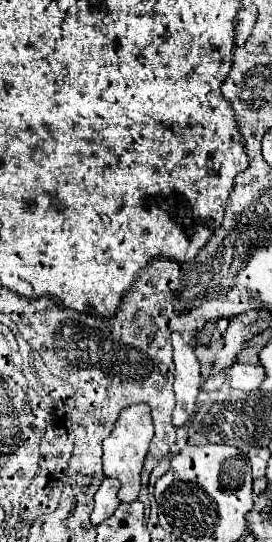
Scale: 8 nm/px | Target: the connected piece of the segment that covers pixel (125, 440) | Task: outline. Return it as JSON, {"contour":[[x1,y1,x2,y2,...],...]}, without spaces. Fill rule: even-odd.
{"contour":[[131,405,125,407,119,413,119,419,115,423,115,429,111,431,109,437,103,441,103,473,105,477,113,477,121,483,121,489,117,493,119,501,135,501,141,489,141,469,143,469,143,459,147,455,147,447,153,439,153,423,151,423,151,413,147,405]]}

